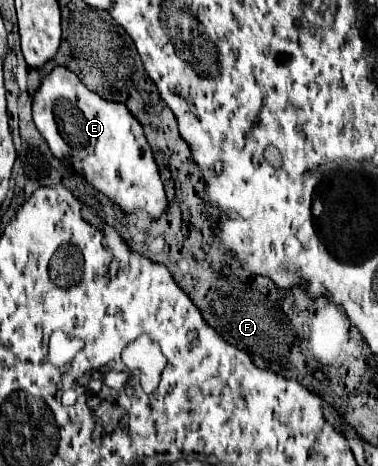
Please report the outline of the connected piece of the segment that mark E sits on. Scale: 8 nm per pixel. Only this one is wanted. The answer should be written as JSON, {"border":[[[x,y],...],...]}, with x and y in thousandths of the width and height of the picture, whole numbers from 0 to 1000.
{"border":[[[148,142],[95,189],[85,245],[138,330],[148,339],[206,339],[212,369],[222,361],[222,382],[323,451],[381,451],[397,468],[423,468],[439,455],[444,429],[402,322],[381,296],[370,262],[323,219],[265,210],[228,189],[201,155]]]}

